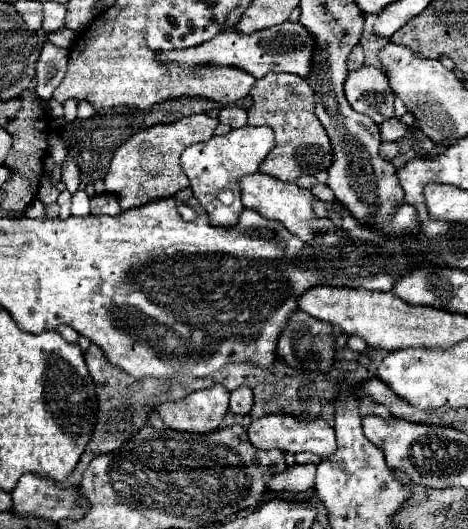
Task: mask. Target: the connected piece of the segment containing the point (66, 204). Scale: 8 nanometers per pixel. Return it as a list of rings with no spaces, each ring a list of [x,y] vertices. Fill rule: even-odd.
[[[62,190],[58,196],[58,206],[60,206],[60,218],[68,218],[70,216],[70,198],[72,194],[68,190]]]

